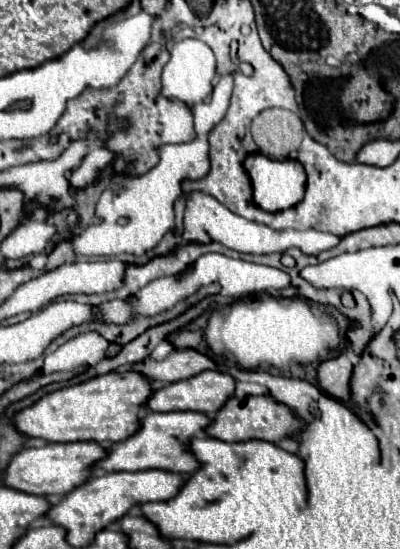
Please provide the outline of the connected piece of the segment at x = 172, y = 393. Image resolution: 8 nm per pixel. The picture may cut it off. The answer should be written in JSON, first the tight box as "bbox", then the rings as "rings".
{"bbox":[146,371,234,415],"rings":[[[204,371],[190,379],[182,379],[152,391],[146,407],[150,411],[200,411],[214,415],[232,395],[234,379],[228,373]]]}

